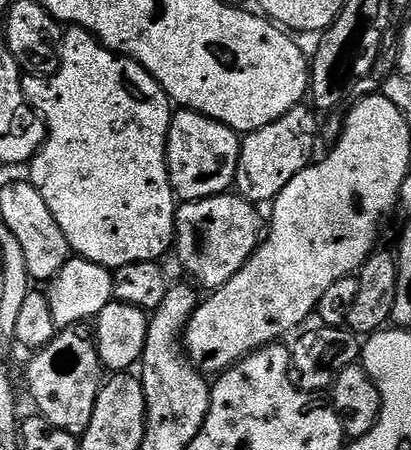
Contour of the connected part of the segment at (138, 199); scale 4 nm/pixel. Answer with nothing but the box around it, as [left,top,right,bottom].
[23,27,178,271]

